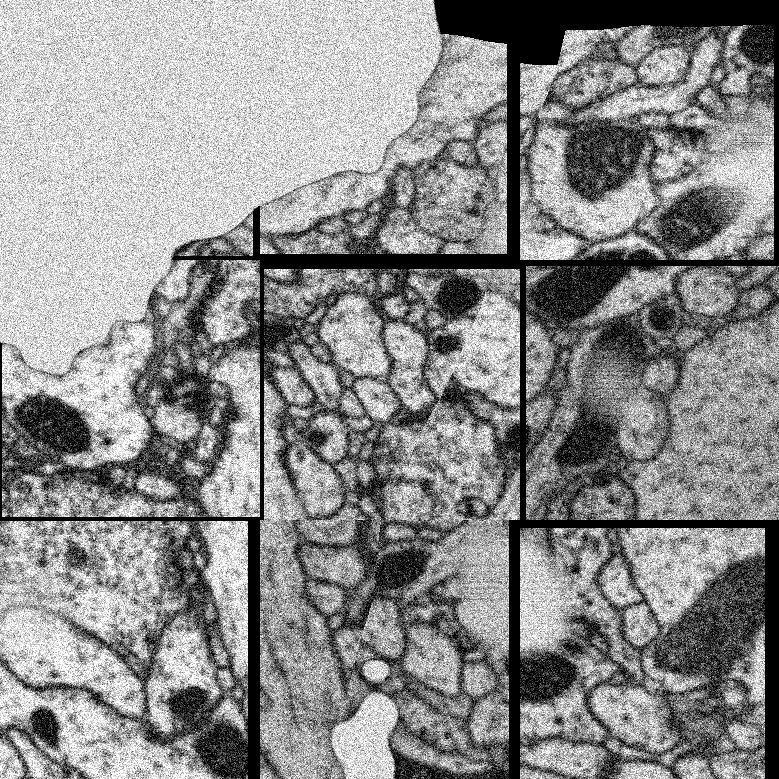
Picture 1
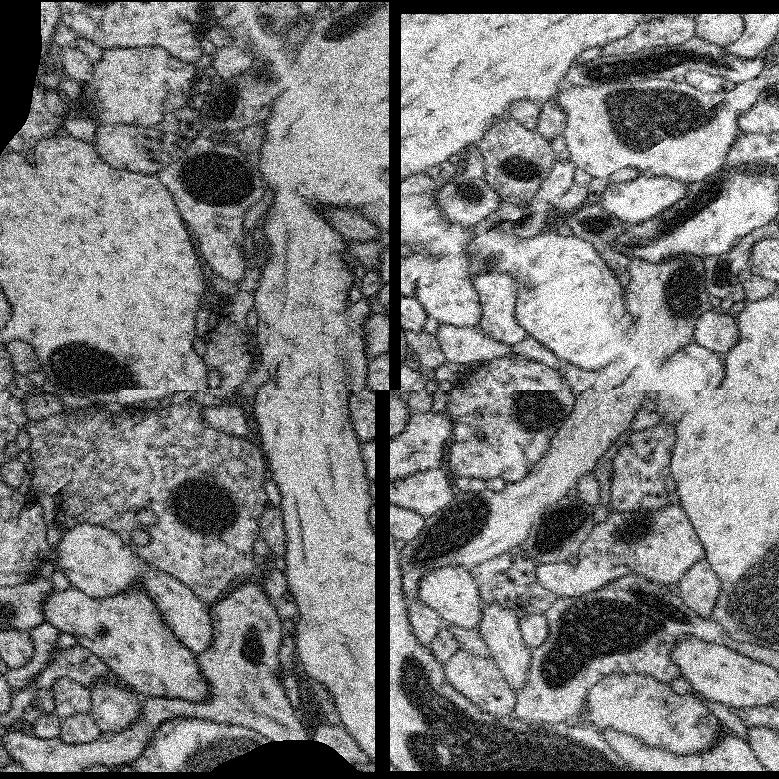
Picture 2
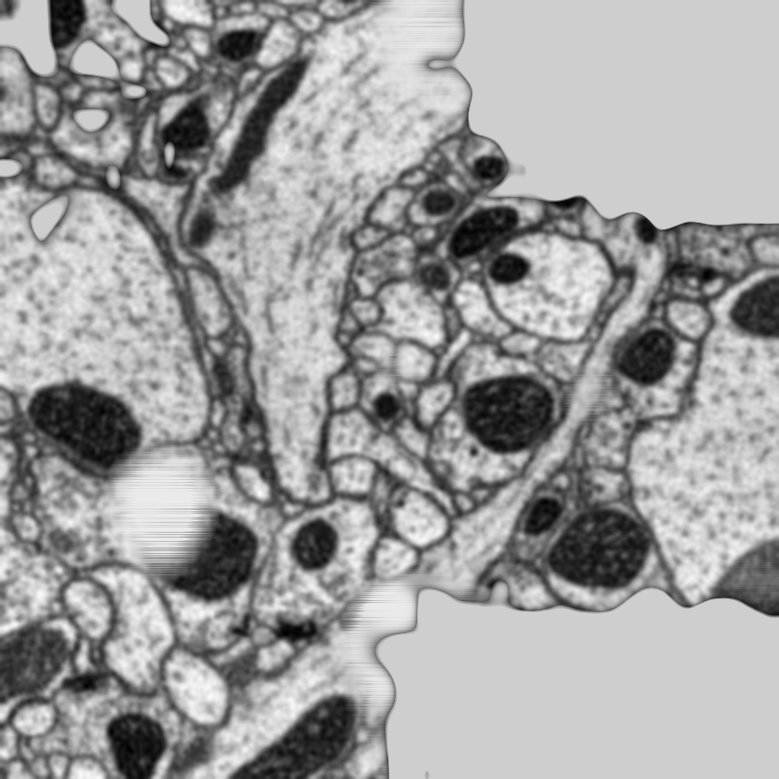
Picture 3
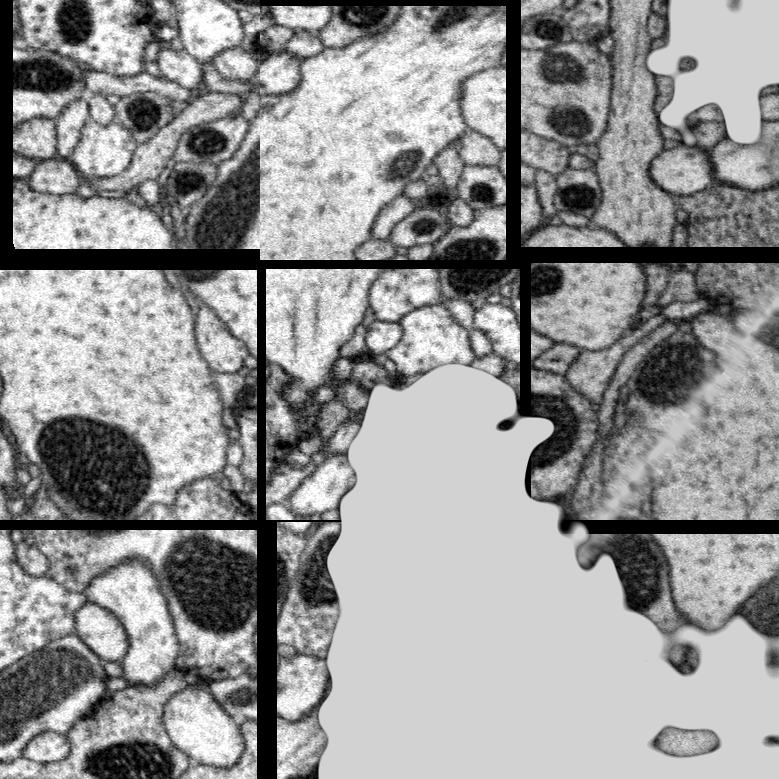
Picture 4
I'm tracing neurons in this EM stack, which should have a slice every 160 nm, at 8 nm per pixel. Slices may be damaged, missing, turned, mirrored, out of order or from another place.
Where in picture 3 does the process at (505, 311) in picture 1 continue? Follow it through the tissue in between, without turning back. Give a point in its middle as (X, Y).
(552, 286)

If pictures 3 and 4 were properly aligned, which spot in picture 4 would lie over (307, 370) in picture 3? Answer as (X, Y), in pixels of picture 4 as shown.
(309, 385)

